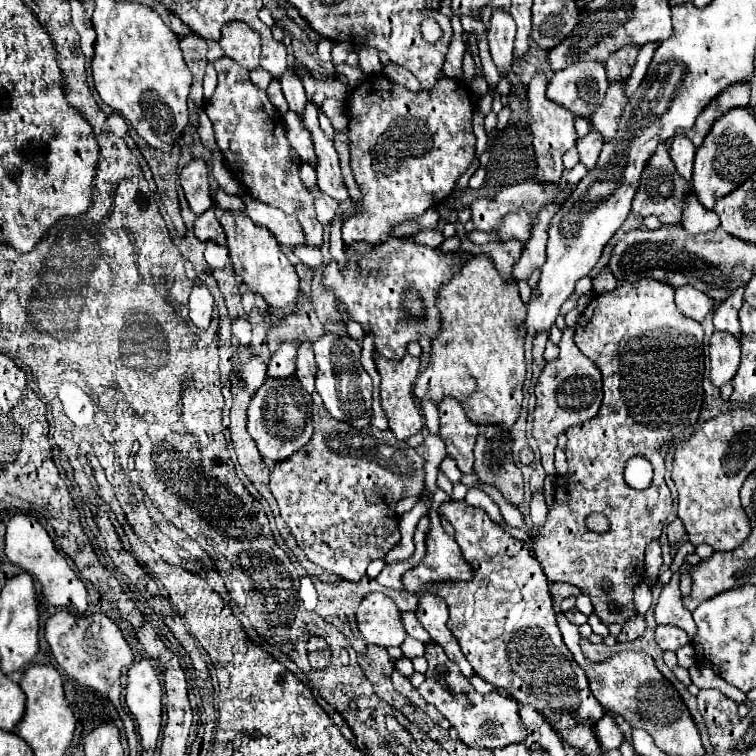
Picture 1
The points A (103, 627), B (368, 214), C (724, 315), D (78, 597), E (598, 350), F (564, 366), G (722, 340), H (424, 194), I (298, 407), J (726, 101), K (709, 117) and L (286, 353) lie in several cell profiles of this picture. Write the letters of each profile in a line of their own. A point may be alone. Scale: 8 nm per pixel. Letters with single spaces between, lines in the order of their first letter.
A
B H
C
D
E
F
G
I
J K
L

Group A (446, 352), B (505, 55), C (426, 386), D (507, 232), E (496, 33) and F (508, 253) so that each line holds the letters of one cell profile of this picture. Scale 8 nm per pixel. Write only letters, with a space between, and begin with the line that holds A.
A C
B E
D
F

